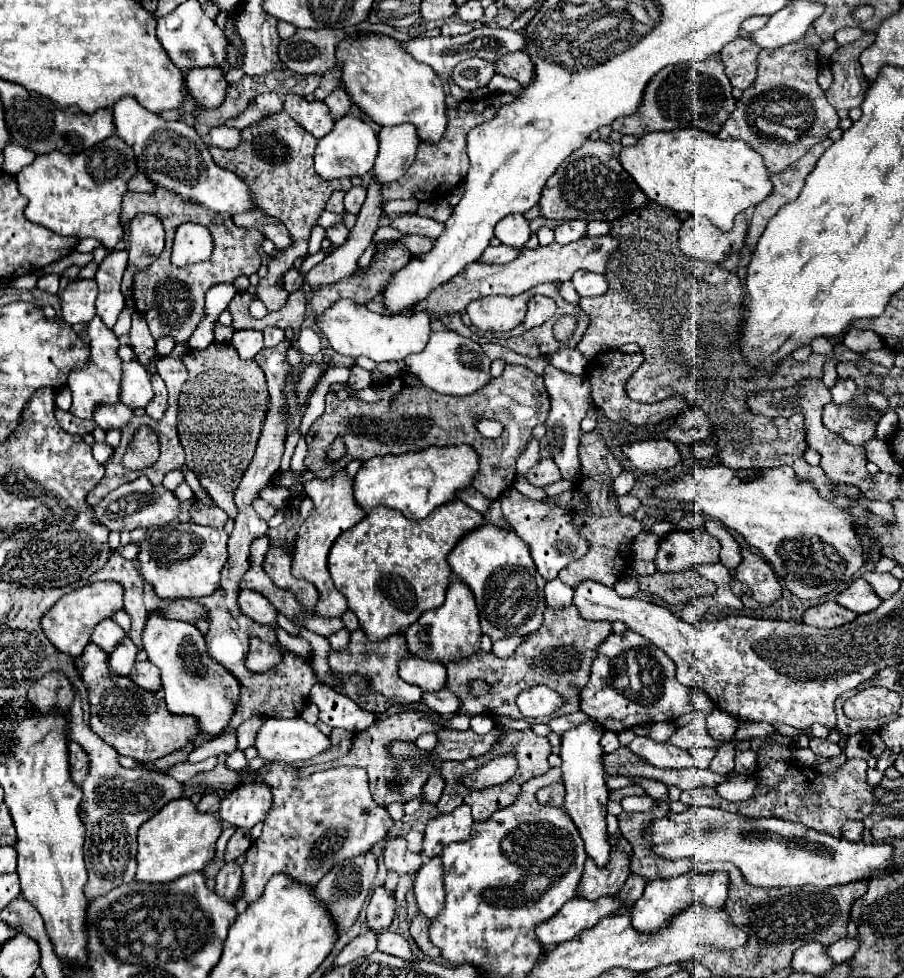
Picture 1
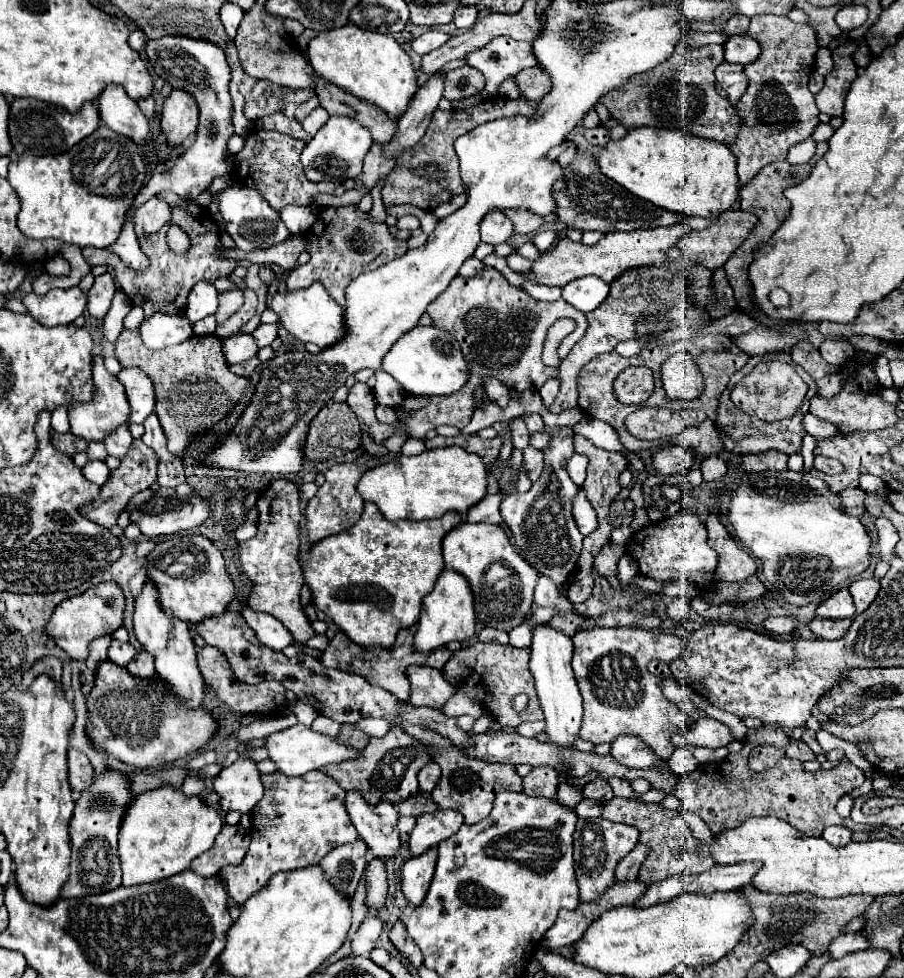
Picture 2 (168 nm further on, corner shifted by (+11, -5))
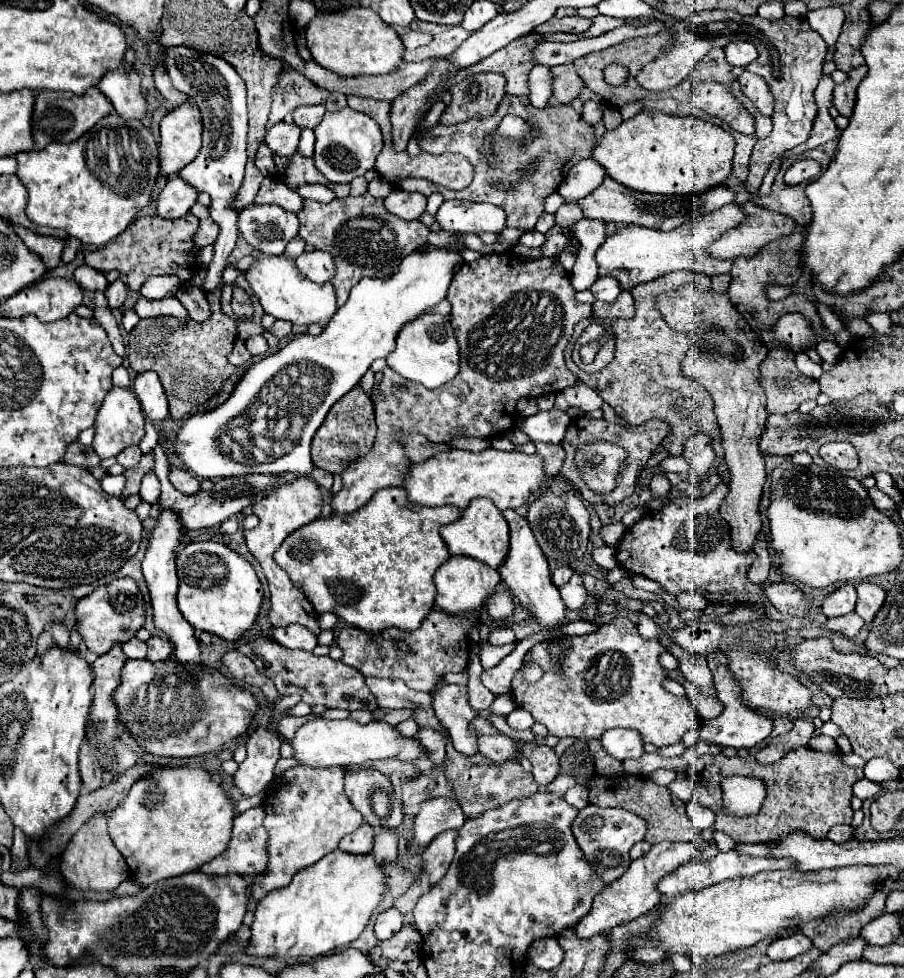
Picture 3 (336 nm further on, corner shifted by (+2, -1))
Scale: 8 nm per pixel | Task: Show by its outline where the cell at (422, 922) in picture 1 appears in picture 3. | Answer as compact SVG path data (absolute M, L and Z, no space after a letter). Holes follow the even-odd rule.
M404 925L396 935L392 935L386 941L378 941L370 951L368 957L370 961L380 961L380 959L400 959L400 961L412 961L420 955L420 945L422 937L418 931L410 925Z

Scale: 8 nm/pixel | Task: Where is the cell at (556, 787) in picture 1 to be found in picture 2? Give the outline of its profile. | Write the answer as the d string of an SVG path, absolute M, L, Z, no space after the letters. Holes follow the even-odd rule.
M533 767L527 777L523 777L523 793L535 797L553 799L559 785L559 773L553 767Z

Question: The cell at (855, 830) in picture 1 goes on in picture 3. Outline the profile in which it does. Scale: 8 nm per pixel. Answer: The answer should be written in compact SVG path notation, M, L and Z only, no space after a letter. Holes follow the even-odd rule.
M836 825L828 831L828 839L834 843L844 843L852 837L852 827L850 825Z

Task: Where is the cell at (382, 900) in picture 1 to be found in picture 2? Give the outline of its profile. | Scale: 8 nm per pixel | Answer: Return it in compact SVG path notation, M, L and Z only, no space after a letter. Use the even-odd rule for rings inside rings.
M371 861L365 871L367 879L367 909L377 909L381 911L385 907L385 897L387 897L387 871L383 861Z

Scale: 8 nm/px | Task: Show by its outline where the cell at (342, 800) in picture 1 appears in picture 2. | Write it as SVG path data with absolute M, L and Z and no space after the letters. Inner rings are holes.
M275 771L271 775L261 775L261 781L265 795L251 811L253 839L249 851L239 865L227 865L221 873L227 893L239 905L263 887L273 873L317 865L331 849L359 839L359 833L345 809L347 791L343 791L343 787L323 771L311 771L303 777L287 777Z

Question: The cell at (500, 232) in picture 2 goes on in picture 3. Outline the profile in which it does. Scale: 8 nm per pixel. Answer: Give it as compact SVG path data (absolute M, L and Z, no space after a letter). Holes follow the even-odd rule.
M452 199L452 201L444 201L438 213L436 213L436 221L440 219L440 227L448 233L466 233L466 231L498 233L506 225L506 213L500 207L486 203Z

